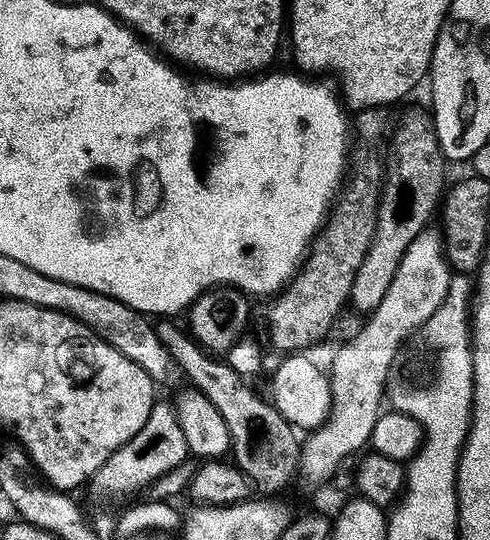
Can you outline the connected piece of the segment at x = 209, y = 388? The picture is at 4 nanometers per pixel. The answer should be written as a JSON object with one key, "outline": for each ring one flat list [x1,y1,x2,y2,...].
{"outline":[[163,320,161,324,158,323,157,331,160,340,167,347,171,357,185,364,185,378,192,387,200,390,203,395,208,398,213,404,213,408,217,408,217,412,221,412,221,416,225,420,225,428,229,428,229,436,231,437,231,448,229,451,234,465,238,466,239,470,252,487,263,496,279,496,283,489,290,484,291,481,296,480,300,473,299,453,301,438,297,430,291,423,283,418,281,412,272,405,266,397,263,398,250,386,248,379,244,375,238,374,226,360,220,360,218,357,212,356,200,346,196,341,192,340,186,333,184,335,177,327,174,326,174,321]]}

